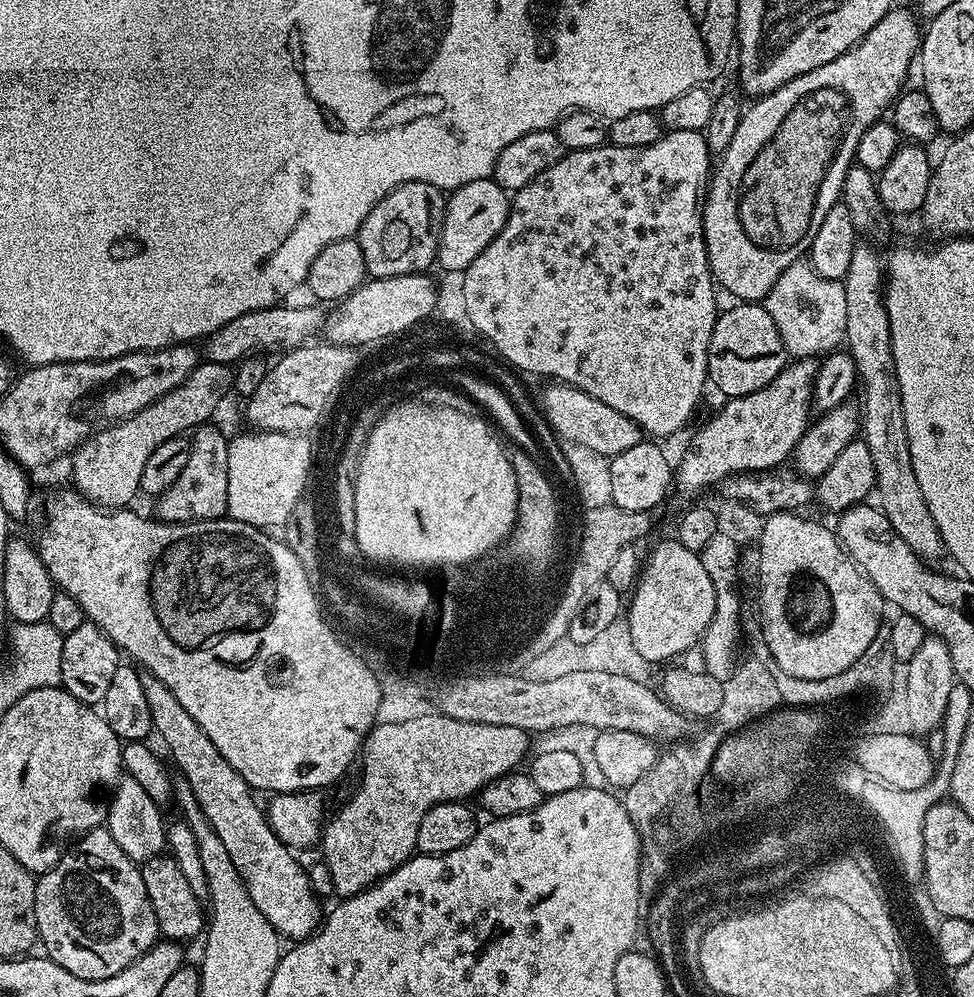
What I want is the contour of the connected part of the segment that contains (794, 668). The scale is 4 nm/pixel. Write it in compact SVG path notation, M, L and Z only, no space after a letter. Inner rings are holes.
M795 511L772 513L763 521L758 533L758 539L760 539L758 547L761 554L760 602L765 640L769 643L770 651L777 659L782 670L801 682L804 679L831 678L854 666L854 662L862 657L862 654L866 651L866 646L870 645L870 642L878 633L881 623L885 619L884 608L886 609L886 602L880 597L880 591L857 568L856 563L849 560L848 553L845 552L840 541L836 539L835 531L829 525L827 528L826 525L819 524L816 520L807 520L806 517L800 515L804 514L797 514Z

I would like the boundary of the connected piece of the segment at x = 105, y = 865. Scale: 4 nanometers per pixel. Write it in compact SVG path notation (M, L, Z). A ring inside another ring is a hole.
M107 827L91 828L77 840L80 841L69 852L67 849L49 872L37 879L34 894L36 935L42 948L44 944L47 959L62 966L62 970L70 970L70 974L78 978L101 980L118 974L120 968L130 966L130 962L147 952L157 943L158 929L137 861L131 860L122 846L114 842Z

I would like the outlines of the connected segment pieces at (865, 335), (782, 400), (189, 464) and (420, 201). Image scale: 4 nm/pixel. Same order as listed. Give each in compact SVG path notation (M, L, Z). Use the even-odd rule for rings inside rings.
M855 227L858 237L855 240L853 257L850 258L850 267L842 283L846 290L846 330L844 331L844 344L847 351L854 358L858 386L862 390L861 431L864 443L870 449L876 476L876 500L882 512L898 531L898 536L912 550L916 556L925 562L933 562L940 554L943 555L944 547L937 523L930 515L929 507L922 496L918 478L914 475L913 458L909 450L909 436L906 434L905 411L902 410L900 387L898 386L896 371L893 366L892 336L889 333L889 316L885 308L883 285L884 272L882 260L878 258L877 247L860 236L860 227Z
M796 358L791 361L785 368L777 374L774 378L774 382L770 382L766 386L762 386L762 390L754 390L754 394L746 394L745 396L733 396L723 401L724 405L697 430L692 436L692 441L688 444L688 449L684 452L684 457L681 458L680 464L675 465L674 468L674 492L680 496L696 496L703 488L719 485L721 480L725 480L727 476L735 476L738 472L765 472L767 468L779 468L785 463L784 460L793 455L796 450L796 444L802 438L802 434L808 429L810 423L810 415L808 411L813 411L814 405L812 403L812 387L816 381L816 370L818 364L815 359L812 358Z
M201 427L193 431L190 436L188 449L190 458L186 458L186 467L182 469L182 474L178 474L178 479L174 481L174 486L170 490L163 492L155 501L155 519L165 520L167 524L185 524L195 520L219 520L228 510L228 475L230 474L230 448L227 444L220 444L212 439L209 427Z
M415 180L390 190L390 194L386 194L386 198L382 198L382 202L375 204L370 210L370 214L366 214L358 233L362 258L366 258L368 276L379 278L382 276L405 276L415 272L427 273L428 267L437 263L436 251L440 245L445 203L446 196L441 189Z

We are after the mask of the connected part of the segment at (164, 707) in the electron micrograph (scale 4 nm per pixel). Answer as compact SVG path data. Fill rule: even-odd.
M141 671L140 677L146 702L150 705L153 733L164 739L173 762L184 771L184 780L201 814L216 831L224 847L223 855L234 862L254 906L262 910L262 918L266 918L281 937L288 939L289 936L292 942L308 939L322 923L322 900L310 886L305 865L300 865L296 861L297 853L276 837L268 825L265 809L256 801L257 793L248 785L246 778L242 778L242 774L222 758L218 746L206 738L206 730L186 714L170 686L166 686L166 682L159 680L153 672Z

